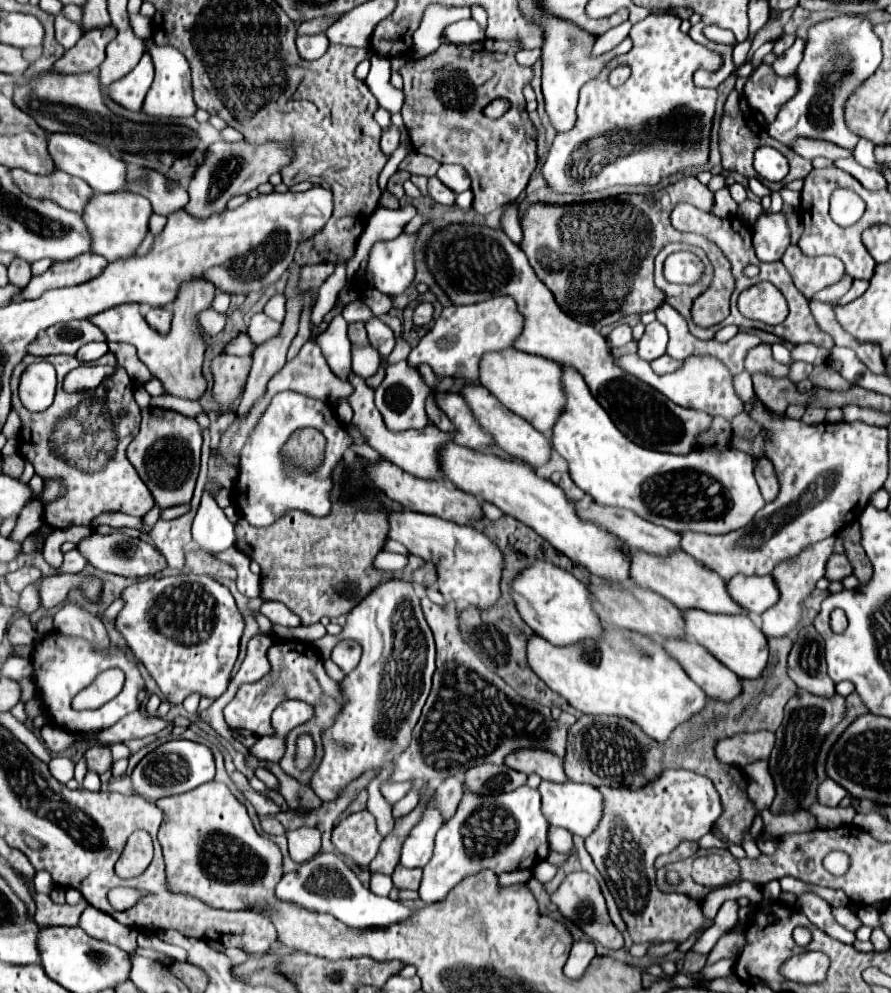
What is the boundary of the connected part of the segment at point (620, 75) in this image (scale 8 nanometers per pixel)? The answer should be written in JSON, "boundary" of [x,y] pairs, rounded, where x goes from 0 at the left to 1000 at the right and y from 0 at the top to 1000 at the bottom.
{"boundary":[[[696,65],[685,74],[684,83],[689,87],[694,87],[699,85],[706,77],[707,68],[704,65]]]}

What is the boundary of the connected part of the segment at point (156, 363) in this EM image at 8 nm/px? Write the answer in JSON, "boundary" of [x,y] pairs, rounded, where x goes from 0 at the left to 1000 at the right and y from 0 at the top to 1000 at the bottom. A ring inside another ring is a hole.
{"boundary":[[[215,281],[202,289],[200,301],[195,303],[195,321],[193,329],[186,337],[180,337],[175,331],[171,331],[155,305],[144,305],[135,309],[126,309],[121,313],[114,313],[112,317],[101,319],[101,323],[117,333],[119,343],[135,343],[135,345],[146,345],[155,351],[155,362],[180,382],[191,398],[207,400],[220,404],[229,394],[231,394],[231,384],[227,380],[227,364],[229,364],[229,353],[231,353],[231,341],[227,339],[227,327],[222,323],[222,315],[229,311],[236,311],[240,301],[240,289],[238,285],[229,281]]]}

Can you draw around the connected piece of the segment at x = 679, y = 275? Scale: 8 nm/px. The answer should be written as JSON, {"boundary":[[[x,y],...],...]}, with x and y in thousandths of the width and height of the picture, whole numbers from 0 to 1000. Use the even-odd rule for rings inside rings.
{"boundary":[[[756,255],[745,265],[745,279],[753,285],[777,287],[788,277],[788,265],[777,255]]]}

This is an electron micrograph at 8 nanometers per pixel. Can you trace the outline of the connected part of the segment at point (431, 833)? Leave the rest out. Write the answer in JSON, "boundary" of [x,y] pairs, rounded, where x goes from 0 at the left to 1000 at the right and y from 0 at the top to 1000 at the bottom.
{"boundary":[[[489,817],[489,823],[474,823],[474,827],[460,837],[458,845],[451,851],[451,873],[465,875],[476,873],[485,865],[485,853],[489,837],[496,833],[496,821]]]}

